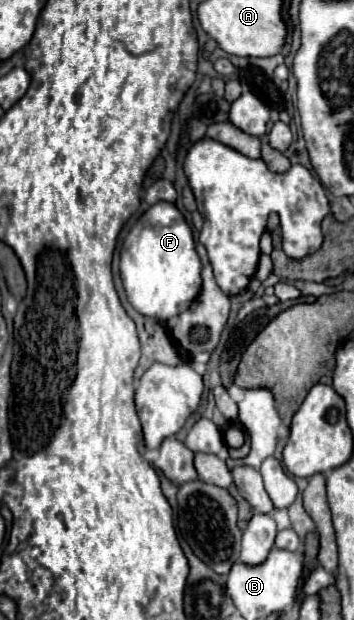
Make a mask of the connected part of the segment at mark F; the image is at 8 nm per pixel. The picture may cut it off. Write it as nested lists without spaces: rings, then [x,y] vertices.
[[[157,202],[143,212],[123,242],[119,270],[131,306],[143,316],[165,322],[191,306],[201,290],[201,260],[195,252],[191,228],[175,204]]]

